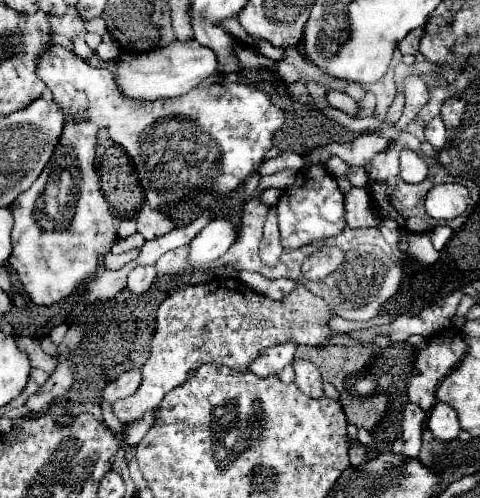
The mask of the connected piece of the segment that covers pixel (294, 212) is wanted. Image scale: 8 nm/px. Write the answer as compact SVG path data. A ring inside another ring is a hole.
M323 166L302 168L297 174L295 184L283 190L277 204L277 212L279 212L279 230L283 248L301 248L305 244L337 236L345 228L343 192L339 190L335 178L329 176L329 172Z

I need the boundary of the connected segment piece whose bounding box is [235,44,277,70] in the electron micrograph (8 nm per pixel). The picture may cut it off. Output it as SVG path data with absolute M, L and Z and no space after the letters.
M237 44L235 46L235 56L237 56L237 60L241 62L243 68L259 68L259 66L263 66L263 68L273 68L275 70L275 66L277 66L277 62L273 62L271 58L261 56L259 52L255 52L249 46L239 46Z

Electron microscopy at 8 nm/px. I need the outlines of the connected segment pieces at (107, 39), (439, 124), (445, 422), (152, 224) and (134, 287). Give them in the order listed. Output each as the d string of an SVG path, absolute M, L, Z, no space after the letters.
M103 34L103 40L101 40L101 44L97 46L97 56L99 56L101 60L117 60L119 52L121 52L121 48L119 48L117 42L113 40L113 36L111 36L111 34Z
M435 116L427 126L425 126L425 140L435 148L435 150L441 150L445 146L445 124L441 120L441 116Z
M437 402L431 408L427 426L435 434L435 438L439 438L439 440L455 440L461 432L457 412L451 406L443 404L443 402Z
M145 204L141 208L141 214L137 216L137 232L143 234L145 240L155 240L167 232L171 232L177 224L173 222L173 218L169 218L163 210L151 208L149 204Z
M141 266L141 268L133 268L129 272L129 280L127 280L127 288L133 294L143 294L149 290L149 286L155 280L155 266Z

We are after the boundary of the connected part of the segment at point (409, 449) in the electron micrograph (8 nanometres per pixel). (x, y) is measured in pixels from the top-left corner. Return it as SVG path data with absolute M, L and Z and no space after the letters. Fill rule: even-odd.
M409 402L405 406L405 412L403 412L403 440L405 440L405 446L401 450L401 456L403 460L407 458L417 458L419 454L419 448L421 448L421 424L425 420L425 412Z

